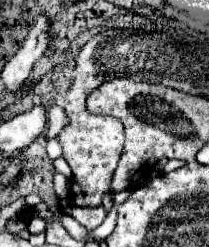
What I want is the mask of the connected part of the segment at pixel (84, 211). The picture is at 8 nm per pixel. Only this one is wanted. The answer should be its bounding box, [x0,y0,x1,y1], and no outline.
[66,206,106,230]

